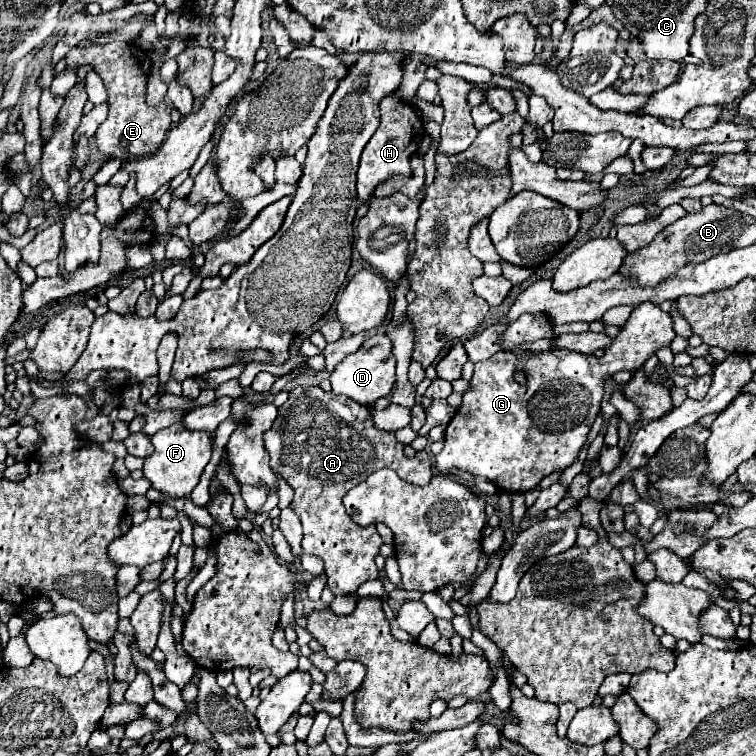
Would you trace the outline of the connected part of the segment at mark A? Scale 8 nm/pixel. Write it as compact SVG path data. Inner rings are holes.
M296 386L288 392L288 400L278 408L274 426L264 434L264 446L270 454L272 470L294 488L290 508L304 526L302 550L322 558L332 594L348 596L364 582L376 580L374 556L382 546L382 538L376 526L362 528L354 524L346 514L342 498L378 468L392 468L410 484L428 484L432 478L428 454L422 450L414 458L406 458L404 444L394 438L394 432L378 430L366 406L324 392L320 386Z

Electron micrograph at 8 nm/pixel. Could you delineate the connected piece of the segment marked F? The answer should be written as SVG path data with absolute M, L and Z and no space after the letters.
M176 422L164 430L158 430L152 436L152 444L154 444L154 452L148 458L144 458L144 466L142 466L144 478L150 480L152 488L162 492L164 496L172 496L172 498L190 496L192 488L198 484L200 474L212 456L210 434L192 432L184 428L182 422Z

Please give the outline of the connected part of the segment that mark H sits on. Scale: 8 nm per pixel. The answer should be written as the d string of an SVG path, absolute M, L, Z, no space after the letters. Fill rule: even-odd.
M396 94L386 96L380 102L380 108L382 108L380 126L378 126L376 134L370 138L370 142L366 144L366 148L362 152L362 158L360 158L360 166L358 166L356 190L358 190L358 200L362 204L370 202L372 196L374 196L374 190L380 184L384 184L388 178L392 178L394 174L404 174L404 176L412 174L410 158L418 150L418 144L420 144L422 134L424 134L420 116L412 110L412 106L402 102Z

